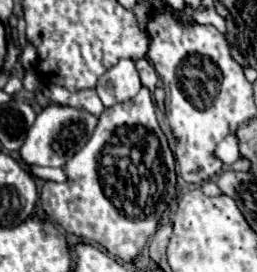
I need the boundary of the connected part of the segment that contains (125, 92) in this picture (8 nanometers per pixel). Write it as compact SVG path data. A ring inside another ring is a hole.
M122 59L118 61L118 65L114 65L98 79L96 93L102 99L104 107L112 107L116 103L132 99L140 91L140 87L142 83L134 67L134 61Z

